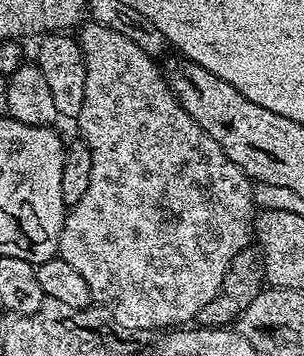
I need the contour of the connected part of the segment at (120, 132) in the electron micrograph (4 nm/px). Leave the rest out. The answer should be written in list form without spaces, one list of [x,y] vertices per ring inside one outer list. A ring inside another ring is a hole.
[[[84,22],[79,25],[78,43],[84,55],[84,65],[86,66],[86,90],[82,98],[82,110],[78,117],[80,123],[79,135],[90,150],[90,162],[94,162],[94,167],[90,169],[90,186],[86,186],[86,194],[78,198],[78,202],[67,209],[60,235],[59,259],[70,262],[78,274],[82,274],[86,286],[90,286],[90,294],[93,301],[99,307],[107,310],[118,322],[121,328],[136,332],[148,332],[151,328],[159,330],[172,330],[177,326],[187,325],[195,321],[200,315],[202,306],[218,294],[222,286],[222,278],[226,278],[226,270],[230,270],[230,262],[234,262],[234,254],[238,254],[244,248],[249,247],[250,237],[254,232],[254,184],[245,172],[182,110],[178,98],[172,93],[172,88],[168,85],[165,75],[153,57],[147,56],[142,50],[142,46],[134,46],[130,38],[125,38],[123,34],[118,34],[118,30],[110,30],[106,26],[95,22]]]

